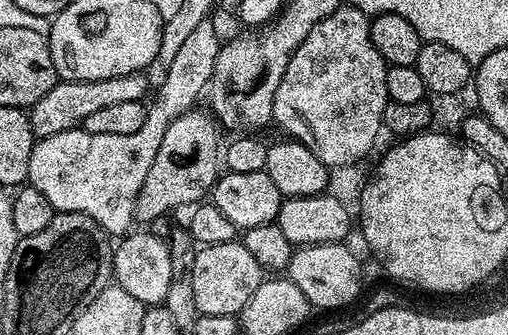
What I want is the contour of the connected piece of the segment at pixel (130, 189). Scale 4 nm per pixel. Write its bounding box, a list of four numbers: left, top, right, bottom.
[28,21,222,237]

